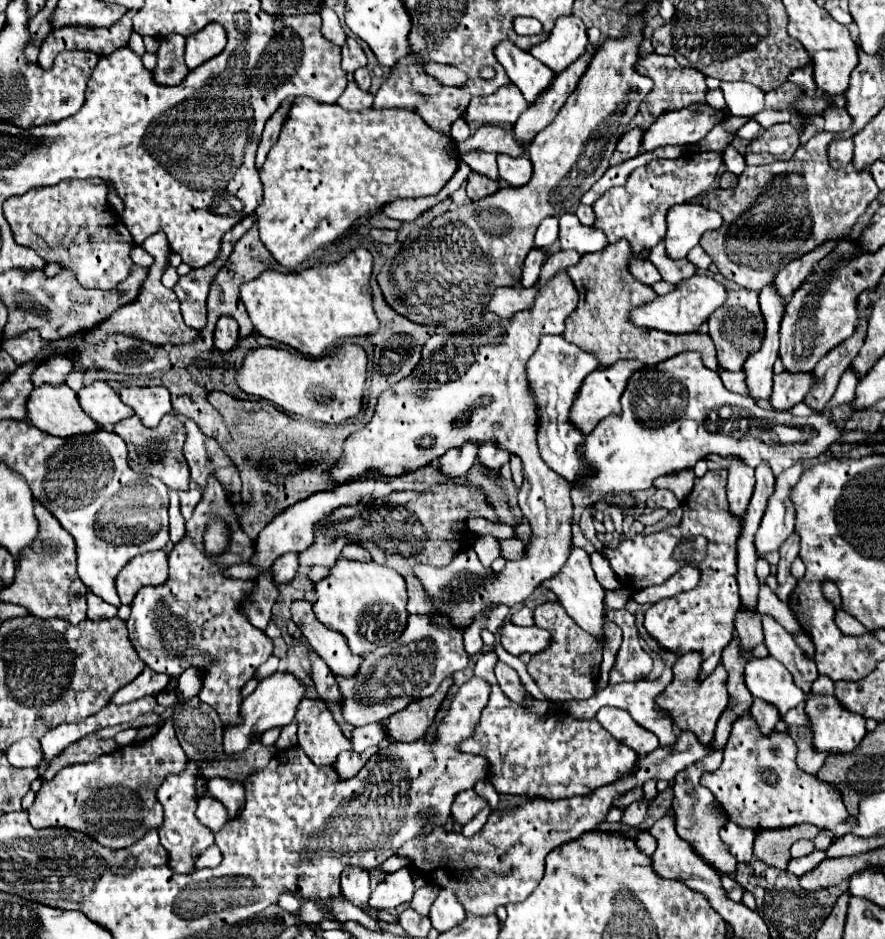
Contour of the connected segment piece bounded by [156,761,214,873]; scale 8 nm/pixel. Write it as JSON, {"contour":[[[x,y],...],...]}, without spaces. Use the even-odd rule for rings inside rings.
{"contour":[[[188,761],[188,767],[182,773],[168,775],[156,791],[156,799],[164,807],[164,823],[158,827],[160,843],[168,851],[168,857],[170,857],[168,865],[176,873],[192,873],[194,861],[198,859],[198,855],[214,843],[214,833],[208,831],[208,827],[204,827],[194,815],[196,805],[198,805],[198,795],[196,795],[196,779],[198,777],[202,777],[200,767],[194,761]]]}

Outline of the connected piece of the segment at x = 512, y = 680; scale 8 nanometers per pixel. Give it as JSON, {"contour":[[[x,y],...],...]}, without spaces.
{"contour":[[[498,661],[496,667],[494,667],[494,673],[496,673],[498,685],[502,687],[502,691],[504,691],[510,699],[522,701],[522,703],[526,701],[526,691],[522,689],[520,677],[518,677],[518,673],[516,673],[512,667],[508,667],[508,665],[504,665],[502,661]]]}

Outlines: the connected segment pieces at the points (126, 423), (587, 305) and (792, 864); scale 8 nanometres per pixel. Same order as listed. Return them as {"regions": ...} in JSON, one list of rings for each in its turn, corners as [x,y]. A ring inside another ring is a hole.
{"regions":[[[[174,413],[164,415],[162,421],[154,429],[140,425],[140,419],[136,419],[136,415],[132,415],[132,417],[116,423],[114,431],[124,439],[126,447],[128,447],[128,467],[132,467],[134,471],[138,471],[142,475],[158,477],[172,491],[186,491],[188,489],[188,485],[190,485],[188,463],[182,455],[186,431],[184,431],[184,421],[178,415],[174,415]]],[[[620,239],[620,241],[604,247],[604,251],[588,253],[582,259],[580,259],[580,253],[576,253],[576,251],[558,251],[558,253],[548,257],[548,261],[542,267],[540,279],[534,287],[530,287],[530,289],[524,289],[520,285],[500,287],[500,289],[494,291],[492,301],[488,303],[486,309],[490,313],[502,317],[502,319],[510,319],[514,313],[524,311],[526,307],[532,307],[540,285],[544,285],[548,279],[552,279],[556,273],[564,271],[566,267],[574,265],[574,267],[568,269],[568,275],[572,277],[572,281],[574,281],[574,285],[580,293],[580,303],[578,303],[576,311],[566,319],[564,339],[568,339],[570,343],[578,345],[580,349],[596,355],[600,359],[602,367],[608,367],[612,363],[616,363],[618,359],[636,359],[636,361],[642,361],[642,363],[656,365],[656,363],[660,363],[664,359],[670,359],[678,353],[696,351],[696,353],[700,353],[700,357],[704,359],[708,369],[718,371],[714,343],[708,335],[702,335],[702,333],[692,333],[692,335],[672,335],[670,333],[668,335],[664,331],[640,329],[640,327],[634,327],[632,323],[628,323],[628,313],[634,307],[644,305],[644,303],[648,303],[656,297],[652,287],[642,285],[640,281],[636,281],[630,275],[628,261],[632,257],[634,255],[632,255],[630,243],[626,239]]],[[[816,849],[814,853],[810,853],[810,855],[806,855],[806,857],[790,859],[790,861],[788,861],[786,871],[788,871],[788,873],[792,873],[792,875],[796,875],[796,877],[800,877],[800,875],[804,875],[804,873],[808,873],[808,871],[816,869],[816,865],[818,865],[820,861],[824,861],[824,857],[828,857],[828,855],[826,855],[826,849],[824,849],[824,851]]]]}

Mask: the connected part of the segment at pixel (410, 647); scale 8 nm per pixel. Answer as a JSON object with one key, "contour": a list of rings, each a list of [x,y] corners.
{"contour":[[[410,615],[406,629],[396,643],[388,643],[364,655],[364,663],[360,665],[360,671],[352,675],[352,679],[336,677],[336,683],[344,695],[344,699],[338,703],[344,721],[358,727],[388,719],[412,701],[432,695],[446,677],[464,669],[466,665],[468,653],[464,651],[460,631],[456,631],[444,619],[432,621],[430,615]]]}

